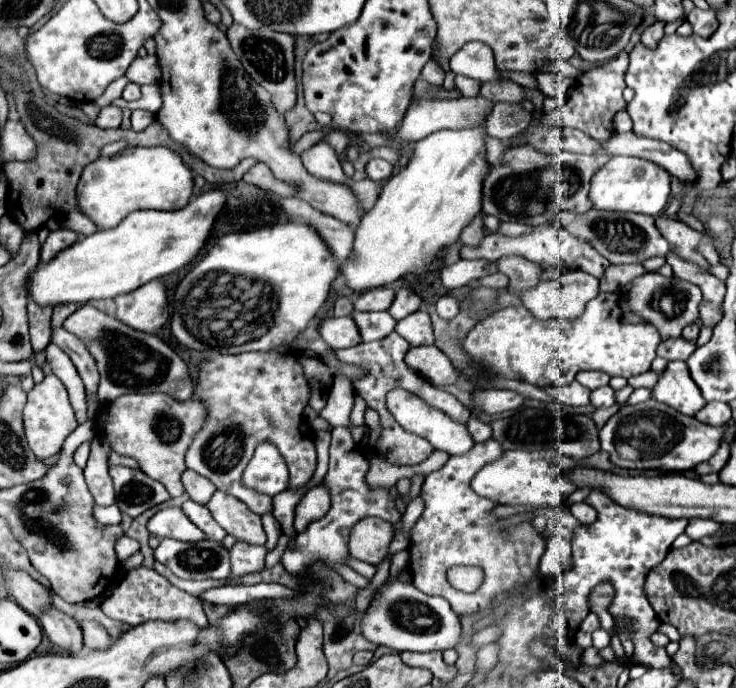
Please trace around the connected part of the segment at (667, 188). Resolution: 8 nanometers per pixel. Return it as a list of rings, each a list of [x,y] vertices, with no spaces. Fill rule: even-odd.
[[[615,156],[593,174],[591,180],[591,200],[595,208],[601,210],[621,210],[621,212],[641,212],[649,216],[659,216],[671,196],[671,174],[657,164],[633,156]]]

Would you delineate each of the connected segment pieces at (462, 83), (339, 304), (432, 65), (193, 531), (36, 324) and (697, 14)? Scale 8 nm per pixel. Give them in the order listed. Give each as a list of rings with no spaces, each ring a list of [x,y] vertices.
[[[456,75],[454,81],[457,89],[461,93],[461,96],[472,97],[472,94],[478,95],[481,86],[478,81],[471,78],[467,78],[463,75]]]
[[[341,296],[337,302],[335,302],[335,308],[333,308],[333,314],[335,316],[349,316],[353,312],[353,304],[349,298]]]
[[[431,60],[431,62],[423,68],[421,78],[423,78],[423,80],[427,80],[429,84],[433,84],[433,86],[441,86],[441,84],[443,84],[443,80],[445,80],[445,70],[443,70],[437,62],[433,62],[433,60]]]
[[[165,508],[157,512],[149,524],[147,524],[151,535],[161,538],[173,538],[181,542],[201,542],[205,540],[205,534],[189,520],[183,516],[181,508]]]
[[[29,298],[27,312],[29,312],[29,334],[33,352],[41,352],[51,342],[51,306],[39,306]]]
[[[691,10],[689,12],[689,24],[693,26],[693,32],[699,34],[701,38],[709,38],[717,28],[719,28],[719,20],[715,16],[713,10]]]

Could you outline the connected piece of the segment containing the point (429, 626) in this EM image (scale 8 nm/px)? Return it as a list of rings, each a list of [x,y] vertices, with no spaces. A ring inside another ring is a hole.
[[[395,576],[379,588],[379,594],[363,614],[361,632],[369,642],[377,646],[387,646],[399,652],[431,652],[455,648],[461,636],[461,624],[459,616],[449,608],[449,602],[445,598],[427,596],[411,582],[401,582],[399,576]]]

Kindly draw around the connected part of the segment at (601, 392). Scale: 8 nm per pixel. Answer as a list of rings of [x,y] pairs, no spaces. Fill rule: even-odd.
[[[611,386],[595,388],[589,398],[591,398],[591,406],[595,406],[595,408],[609,408],[609,406],[615,404],[615,396],[613,396],[613,388]]]

